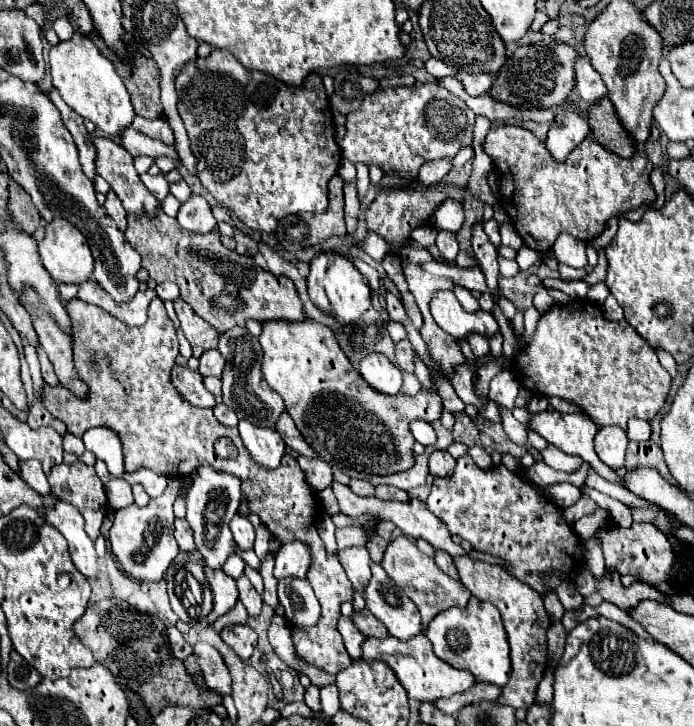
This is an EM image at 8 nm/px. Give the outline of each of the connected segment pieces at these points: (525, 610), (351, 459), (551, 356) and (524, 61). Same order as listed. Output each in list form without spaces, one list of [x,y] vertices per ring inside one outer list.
[[[468,556],[454,558],[454,564],[460,574],[460,582],[472,592],[472,596],[476,596],[482,602],[492,602],[502,614],[502,622],[510,642],[512,676],[510,676],[510,682],[504,686],[498,702],[510,704],[516,710],[518,708],[528,710],[534,702],[536,686],[540,684],[544,676],[544,668],[546,668],[546,630],[550,622],[542,604],[542,596],[538,596],[538,592],[534,592],[528,584],[508,576],[502,566],[472,560]]]
[[[270,320],[262,322],[262,334],[258,336],[258,342],[264,350],[262,360],[262,374],[272,390],[276,390],[284,404],[286,412],[292,416],[294,424],[302,432],[304,440],[312,446],[312,450],[318,454],[318,458],[330,462],[334,468],[348,470],[348,472],[364,472],[364,474],[394,474],[402,472],[412,466],[414,454],[414,436],[410,436],[408,424],[410,420],[422,418],[422,420],[438,420],[444,406],[442,398],[436,390],[436,382],[430,372],[432,390],[422,388],[418,396],[410,398],[406,394],[398,396],[382,396],[380,392],[374,392],[362,376],[354,370],[352,362],[344,356],[334,332],[328,326],[322,326],[314,320],[302,320],[302,322],[290,322],[290,320]]]
[[[574,302],[568,306],[554,306],[552,312],[546,312],[536,328],[532,344],[512,360],[512,372],[518,376],[518,382],[544,396],[564,398],[574,402],[584,414],[592,418],[592,422],[602,426],[620,426],[626,428],[630,418],[652,420],[654,414],[662,408],[668,390],[670,390],[670,374],[658,362],[652,346],[634,332],[634,328],[626,322],[610,322],[604,318],[598,304],[592,302]]]
[[[552,38],[530,46],[520,46],[500,68],[500,76],[496,76],[492,82],[490,96],[498,102],[508,102],[510,106],[522,108],[550,108],[562,104],[574,90],[574,66],[578,58],[580,52],[574,46],[556,42]]]

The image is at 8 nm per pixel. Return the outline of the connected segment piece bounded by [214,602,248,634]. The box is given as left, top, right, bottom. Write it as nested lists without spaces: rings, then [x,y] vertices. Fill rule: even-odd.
[[[242,602],[236,604],[236,608],[232,608],[226,616],[220,616],[216,622],[214,622],[214,630],[220,634],[224,626],[230,626],[230,624],[246,624],[248,622],[248,612],[244,608]]]

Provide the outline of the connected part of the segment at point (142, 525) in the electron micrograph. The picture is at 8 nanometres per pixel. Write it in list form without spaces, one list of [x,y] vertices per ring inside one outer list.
[[[170,476],[168,478],[168,488],[162,496],[152,498],[146,508],[138,508],[136,504],[116,510],[114,514],[114,524],[110,528],[110,546],[112,554],[120,562],[122,570],[134,578],[134,580],[148,580],[148,582],[158,582],[164,578],[168,566],[176,558],[178,544],[174,540],[174,512],[172,504],[178,496],[180,488],[180,476]]]

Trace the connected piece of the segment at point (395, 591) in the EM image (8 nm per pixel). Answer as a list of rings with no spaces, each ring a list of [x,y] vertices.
[[[372,564],[372,578],[364,590],[366,608],[388,628],[388,634],[398,640],[410,640],[422,632],[422,618],[416,604],[386,576],[386,572]]]

